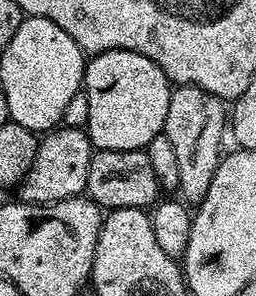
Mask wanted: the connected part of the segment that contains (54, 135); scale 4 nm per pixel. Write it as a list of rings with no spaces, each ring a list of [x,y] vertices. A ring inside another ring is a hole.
[[[59,125],[45,132],[38,140],[32,169],[16,188],[17,198],[23,203],[55,203],[79,198],[88,185],[88,165],[96,148],[89,135],[80,127]]]

